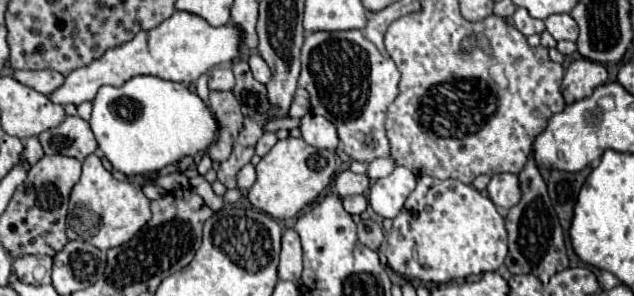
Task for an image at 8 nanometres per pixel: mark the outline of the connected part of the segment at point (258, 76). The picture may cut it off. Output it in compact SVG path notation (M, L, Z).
M253 54L249 58L249 66L251 66L251 72L253 72L255 80L259 80L261 84L267 84L271 80L271 70L269 70L267 62L263 62L263 58L259 54Z

